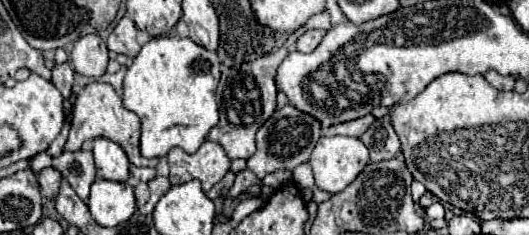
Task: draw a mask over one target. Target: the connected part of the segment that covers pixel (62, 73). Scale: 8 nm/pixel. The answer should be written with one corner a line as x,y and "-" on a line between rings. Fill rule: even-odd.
62,63
62,65
58,65
58,67
52,71
52,83
60,89
60,93
62,93
62,97
64,97
64,111
66,111
66,115
68,115
70,109
72,109
72,105
70,105
72,75
74,75
74,71
72,71
70,63

